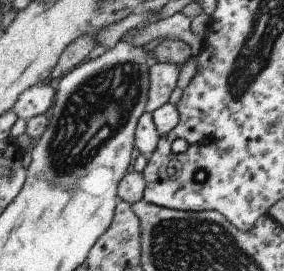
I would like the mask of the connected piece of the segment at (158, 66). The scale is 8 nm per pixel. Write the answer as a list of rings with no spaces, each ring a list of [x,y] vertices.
[[[166,62],[150,63],[146,112],[153,112],[168,101],[168,96],[176,85],[180,68],[181,66]]]

